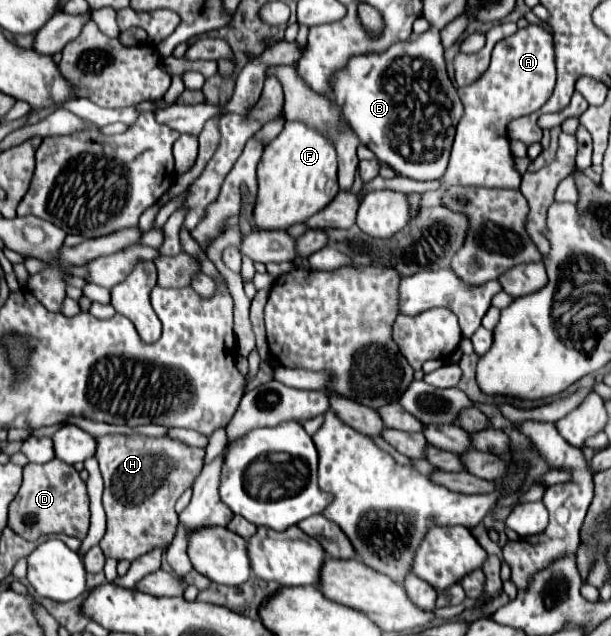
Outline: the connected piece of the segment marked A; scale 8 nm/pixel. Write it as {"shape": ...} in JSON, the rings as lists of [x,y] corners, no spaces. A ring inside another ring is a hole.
{"shape":[[[529,24],[527,28],[517,30],[513,36],[499,40],[493,48],[489,70],[477,82],[459,88],[459,96],[465,112],[457,124],[449,168],[443,178],[445,186],[463,184],[463,186],[485,186],[485,188],[519,188],[521,174],[515,168],[515,160],[509,148],[507,124],[517,116],[527,116],[539,110],[549,100],[553,88],[555,88],[555,46],[553,46],[553,36],[549,32]]]}

